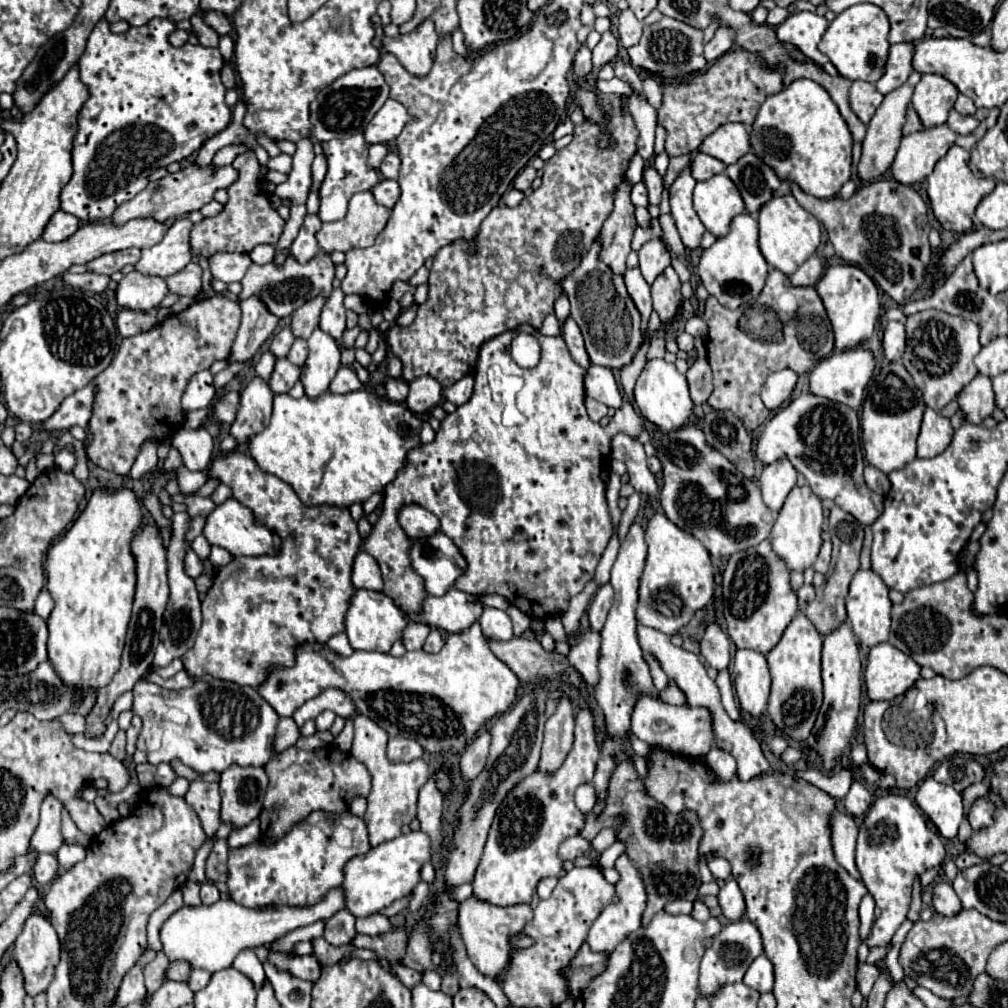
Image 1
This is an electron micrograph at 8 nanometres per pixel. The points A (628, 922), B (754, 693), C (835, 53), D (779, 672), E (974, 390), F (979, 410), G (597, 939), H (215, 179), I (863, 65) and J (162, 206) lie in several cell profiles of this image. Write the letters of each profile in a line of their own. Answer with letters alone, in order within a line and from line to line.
A G
B
C I
D
E F
H J

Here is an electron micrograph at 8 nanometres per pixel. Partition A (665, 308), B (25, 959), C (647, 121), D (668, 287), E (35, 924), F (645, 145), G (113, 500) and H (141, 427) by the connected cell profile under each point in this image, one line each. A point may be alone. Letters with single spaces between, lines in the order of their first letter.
A D
B E
C F
G
H

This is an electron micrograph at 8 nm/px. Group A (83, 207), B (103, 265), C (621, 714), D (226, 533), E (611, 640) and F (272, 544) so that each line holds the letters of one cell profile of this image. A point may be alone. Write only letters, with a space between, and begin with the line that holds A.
A
B
C E
D F

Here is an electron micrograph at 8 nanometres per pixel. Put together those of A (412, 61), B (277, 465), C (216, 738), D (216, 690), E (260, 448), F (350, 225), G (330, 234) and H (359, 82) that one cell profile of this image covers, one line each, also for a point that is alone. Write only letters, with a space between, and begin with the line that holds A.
A
B E
C D
F G
H

